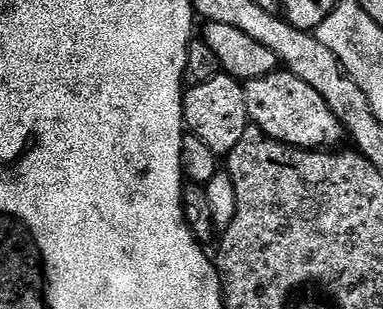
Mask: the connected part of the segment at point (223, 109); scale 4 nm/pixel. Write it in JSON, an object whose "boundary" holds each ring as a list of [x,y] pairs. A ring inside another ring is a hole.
{"boundary":[[[225,74],[212,78],[212,82],[200,82],[200,86],[189,86],[182,98],[182,118],[189,135],[200,138],[219,158],[236,150],[244,130],[251,127],[248,118],[248,102],[244,102],[244,84]]]}

